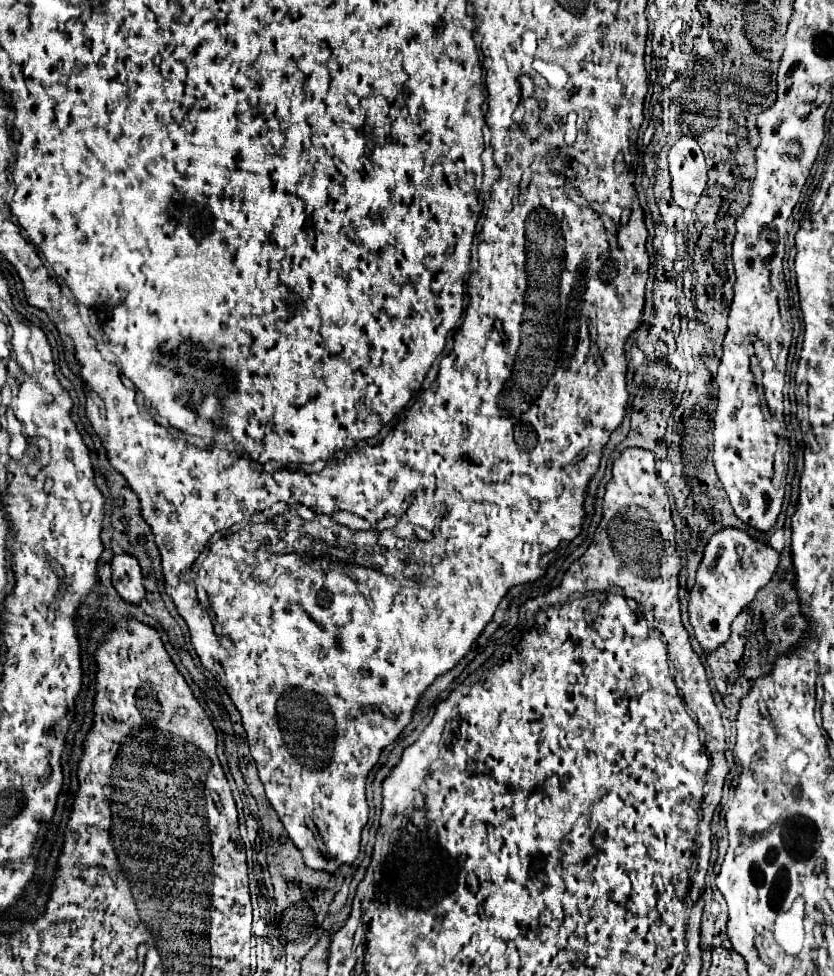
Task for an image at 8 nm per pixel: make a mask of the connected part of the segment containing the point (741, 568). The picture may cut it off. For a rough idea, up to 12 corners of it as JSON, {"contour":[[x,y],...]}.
{"contour":[[745,530],[713,534],[689,592],[705,652],[771,580],[779,554]]}

